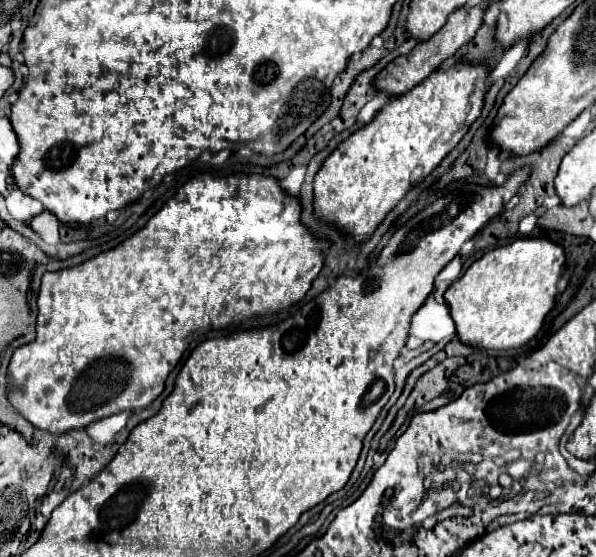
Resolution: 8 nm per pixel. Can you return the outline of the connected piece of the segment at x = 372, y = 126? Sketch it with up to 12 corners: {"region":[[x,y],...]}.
{"region":[[486,64],[434,70],[340,142],[316,214],[366,242],[480,118]]}

